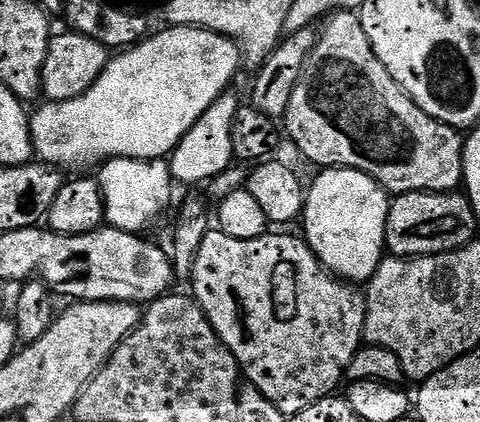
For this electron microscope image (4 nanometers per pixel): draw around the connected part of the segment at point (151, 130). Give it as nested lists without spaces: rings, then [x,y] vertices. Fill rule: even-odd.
[[[165,26],[162,32],[154,31],[152,35],[134,44],[132,48],[118,51],[109,61],[109,65],[103,70],[96,82],[91,86],[91,90],[84,92],[79,98],[70,100],[58,100],[56,102],[45,102],[40,105],[41,109],[32,113],[29,129],[33,139],[33,150],[38,161],[52,164],[58,170],[65,168],[89,168],[92,164],[100,165],[102,162],[113,159],[131,160],[159,160],[168,157],[173,152],[177,144],[184,135],[187,134],[204,111],[221,95],[228,93],[231,86],[229,83],[237,76],[237,71],[243,68],[243,57],[240,48],[237,47],[236,40],[228,40],[226,36],[221,36],[218,32],[212,32],[206,28],[178,28],[176,26]]]

